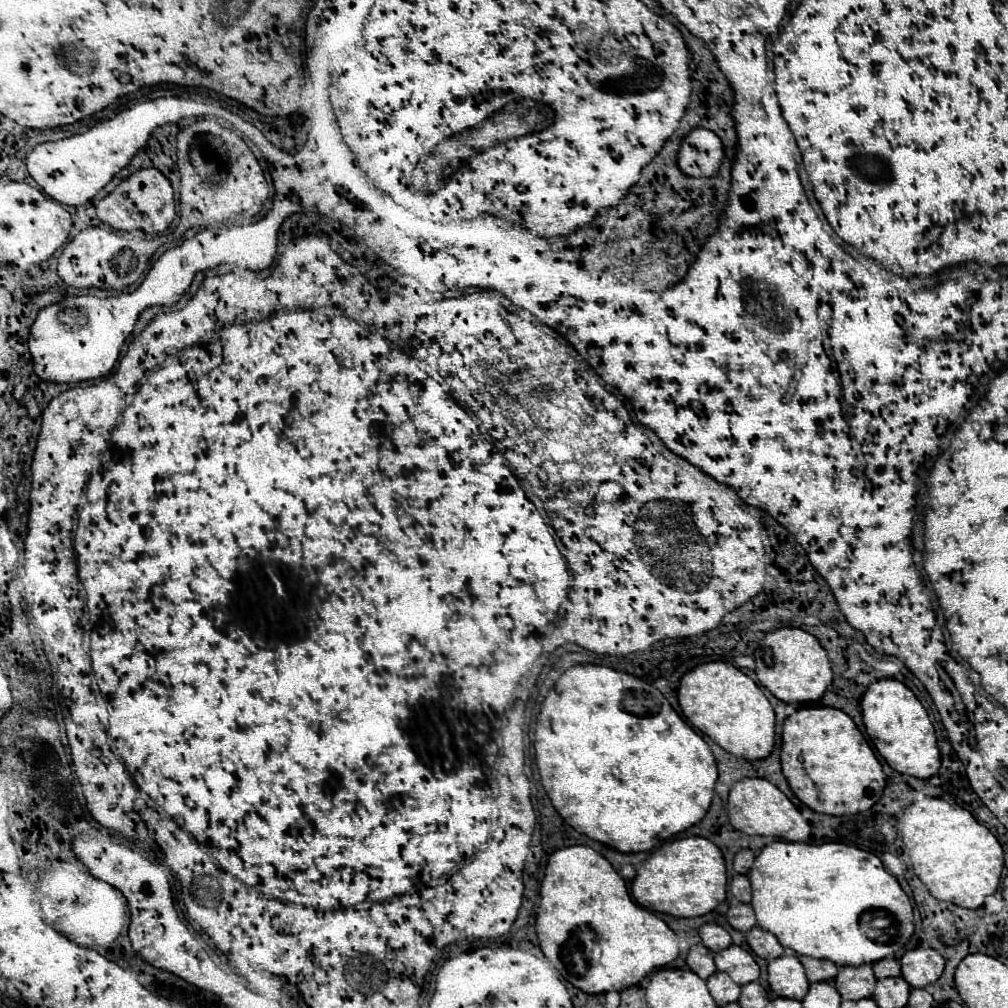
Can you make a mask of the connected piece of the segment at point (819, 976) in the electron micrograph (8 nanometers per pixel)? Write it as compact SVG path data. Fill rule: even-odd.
M800 955L798 961L802 963L802 967L804 967L806 977L808 977L810 983L816 983L816 981L832 981L836 977L838 967L832 961L812 959L812 957L804 957L804 955Z

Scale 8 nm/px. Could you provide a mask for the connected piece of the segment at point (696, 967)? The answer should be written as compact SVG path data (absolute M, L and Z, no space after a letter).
M696 945L690 949L690 955L686 959L690 971L694 971L700 979L708 979L712 973L716 973L716 963L714 963L714 957L710 951L706 951L706 947L702 945Z

